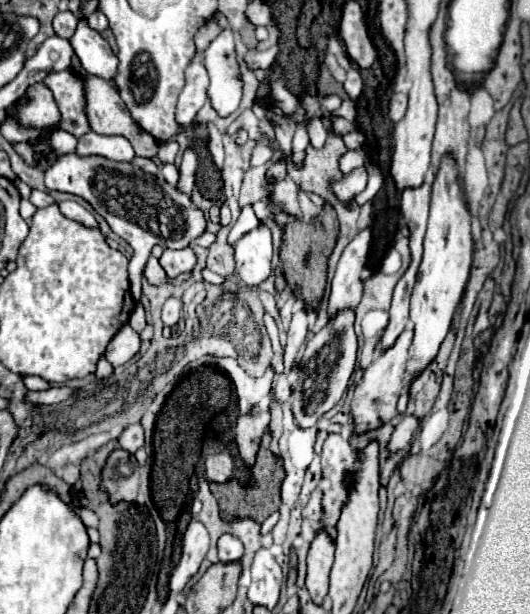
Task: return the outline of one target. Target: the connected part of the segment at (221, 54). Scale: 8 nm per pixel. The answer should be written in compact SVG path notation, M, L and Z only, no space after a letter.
M229 26L205 50L205 66L211 78L207 88L211 106L221 118L227 118L239 108L243 96L241 70L237 64L233 30Z

